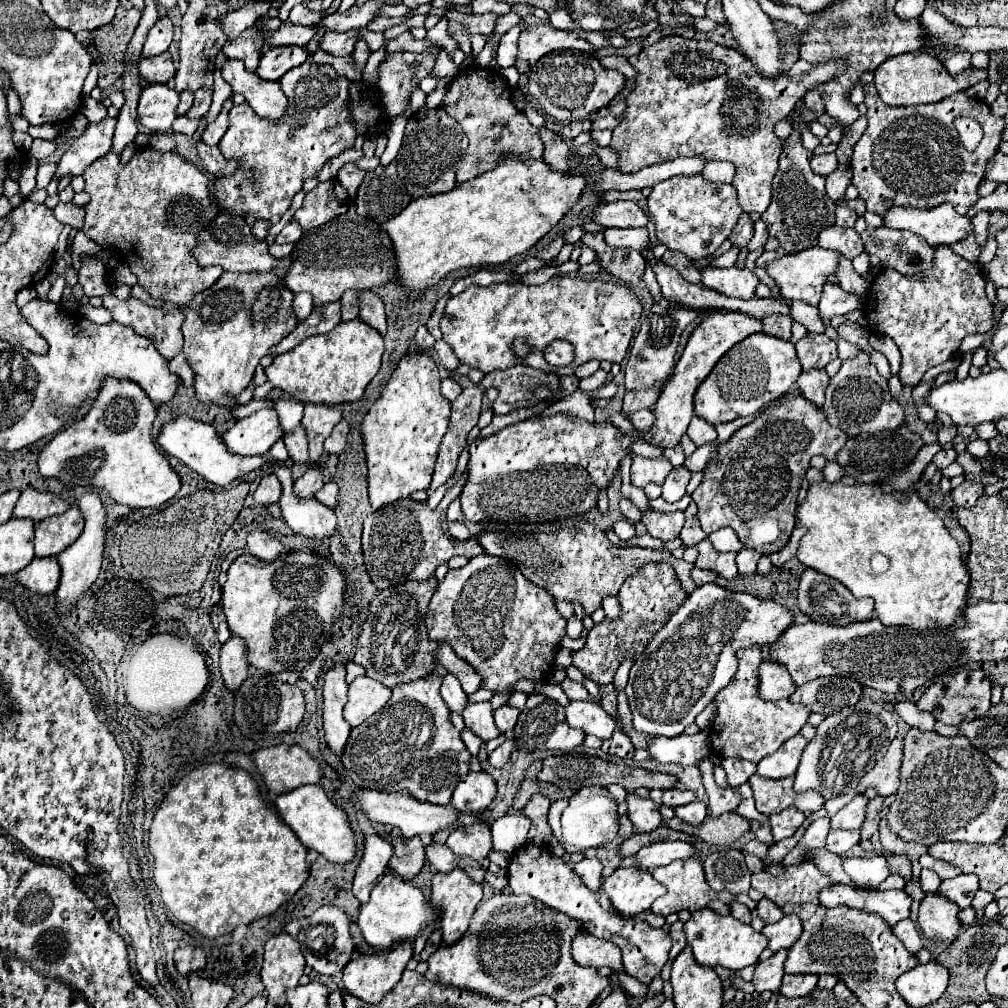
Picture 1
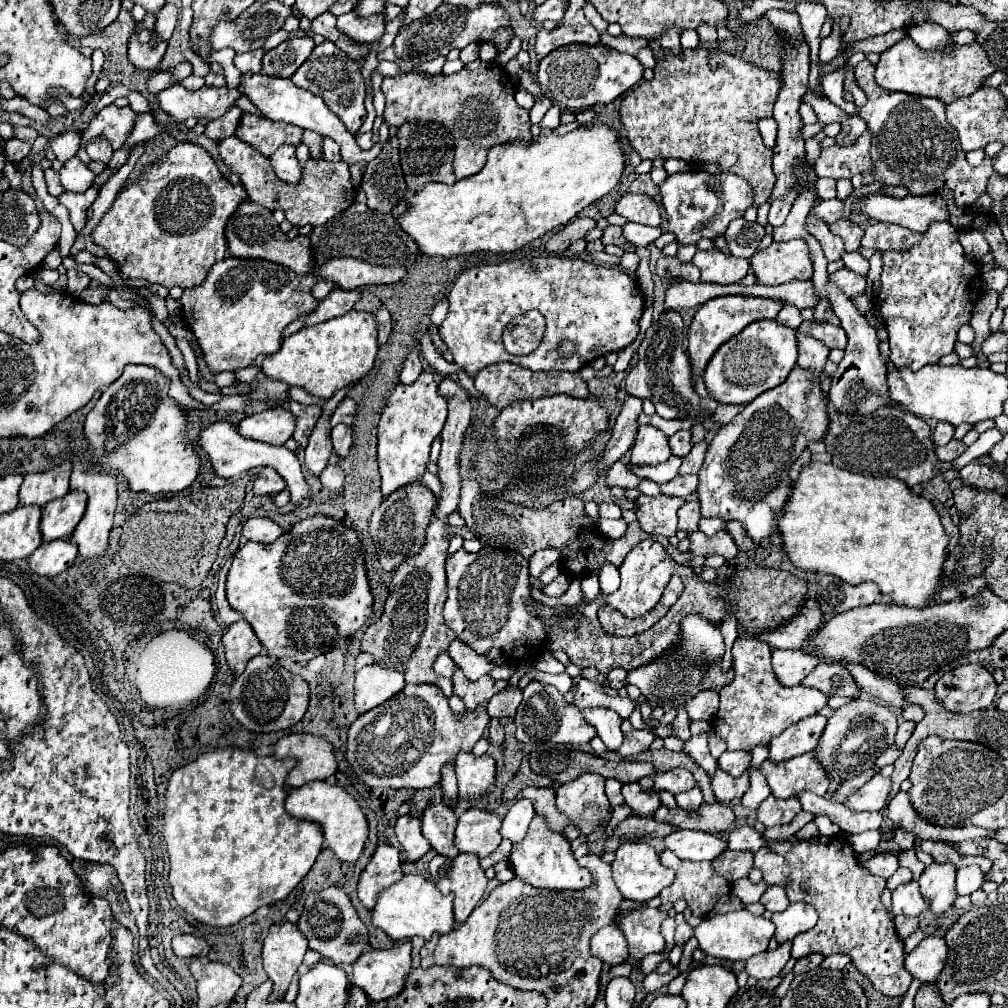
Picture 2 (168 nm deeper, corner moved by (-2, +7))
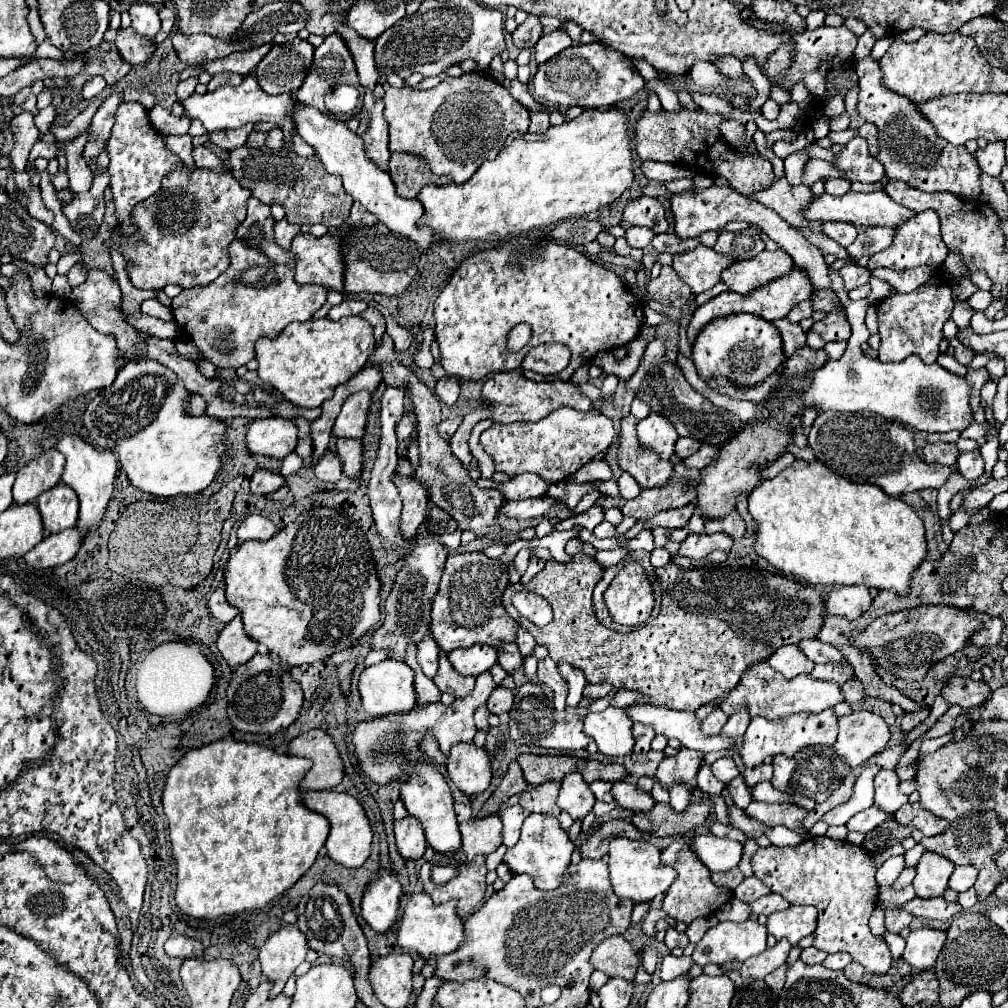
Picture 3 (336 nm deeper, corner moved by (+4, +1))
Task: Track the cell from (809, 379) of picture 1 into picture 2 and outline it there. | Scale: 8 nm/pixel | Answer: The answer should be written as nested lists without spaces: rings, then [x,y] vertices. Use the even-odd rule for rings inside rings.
[[[796,331],[798,335],[798,367],[804,367],[804,369],[816,369],[820,371],[820,379],[824,381],[824,363],[826,363],[826,357],[828,357],[828,349],[816,341],[814,337],[808,337],[800,331]]]

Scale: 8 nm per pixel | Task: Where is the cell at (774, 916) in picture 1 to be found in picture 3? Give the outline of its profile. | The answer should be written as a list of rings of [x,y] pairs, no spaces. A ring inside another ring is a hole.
[[[770,893],[770,895],[766,895],[766,897],[762,897],[762,899],[754,901],[754,903],[750,903],[750,907],[752,907],[752,913],[754,913],[754,915],[760,915],[760,913],[772,915],[772,913],[776,913],[776,911],[788,909],[790,903],[788,903],[782,895]]]

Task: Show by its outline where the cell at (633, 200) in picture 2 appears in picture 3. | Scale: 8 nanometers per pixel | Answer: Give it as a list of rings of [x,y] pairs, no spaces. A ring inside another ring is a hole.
[[[638,197],[638,199],[630,201],[624,209],[622,219],[628,221],[630,225],[648,227],[654,233],[666,233],[668,231],[664,207],[660,205],[658,199],[652,199],[652,197]]]

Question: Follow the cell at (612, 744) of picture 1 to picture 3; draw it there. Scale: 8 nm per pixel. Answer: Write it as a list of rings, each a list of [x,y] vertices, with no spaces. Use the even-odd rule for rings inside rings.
[[[634,723],[632,725],[632,735],[634,735],[634,753],[646,753],[650,751],[650,743],[654,739],[654,731],[652,727],[642,727],[640,723]]]

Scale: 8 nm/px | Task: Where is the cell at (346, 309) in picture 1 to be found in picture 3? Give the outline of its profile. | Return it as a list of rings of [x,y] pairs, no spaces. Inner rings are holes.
[[[368,307],[364,313],[362,313],[362,317],[374,327],[374,337],[378,339],[378,343],[380,343],[380,337],[382,337],[382,333],[386,331],[386,321],[384,321],[384,315],[380,313],[380,311],[376,311],[374,307]]]

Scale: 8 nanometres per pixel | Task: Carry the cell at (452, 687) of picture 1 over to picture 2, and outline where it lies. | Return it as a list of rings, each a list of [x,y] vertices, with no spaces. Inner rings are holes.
[[[440,653],[440,657],[436,657],[436,661],[434,661],[434,673],[436,675],[442,675],[442,677],[452,677],[452,673],[454,673],[454,669],[456,669],[456,665],[454,665],[454,661],[450,659],[450,655],[448,653]]]

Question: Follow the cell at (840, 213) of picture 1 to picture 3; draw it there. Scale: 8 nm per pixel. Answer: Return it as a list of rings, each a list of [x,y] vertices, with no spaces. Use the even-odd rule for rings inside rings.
[[[828,179],[826,181],[826,193],[830,193],[830,195],[844,195],[848,191],[850,191],[848,179]]]

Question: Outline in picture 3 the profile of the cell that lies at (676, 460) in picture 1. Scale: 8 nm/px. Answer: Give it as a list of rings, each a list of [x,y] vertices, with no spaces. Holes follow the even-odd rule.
[[[680,437],[678,441],[676,441],[676,455],[680,457],[680,459],[686,459],[686,457],[690,457],[694,451],[698,451],[698,447],[700,447],[700,443],[696,441],[696,439],[690,439],[690,437]]]

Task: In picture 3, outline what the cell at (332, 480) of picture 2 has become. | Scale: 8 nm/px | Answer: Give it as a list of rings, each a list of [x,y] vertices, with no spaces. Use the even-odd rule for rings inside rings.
[[[326,453],[316,465],[314,473],[320,481],[332,481],[336,483],[342,477],[342,463],[338,463],[338,457],[332,453]]]

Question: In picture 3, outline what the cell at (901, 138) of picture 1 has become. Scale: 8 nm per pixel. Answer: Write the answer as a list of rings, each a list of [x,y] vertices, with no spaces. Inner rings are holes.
[[[864,57],[856,63],[856,71],[860,75],[860,91],[858,91],[858,115],[864,121],[870,121],[878,129],[878,161],[886,169],[886,177],[890,181],[904,181],[906,185],[918,191],[950,191],[960,199],[974,201],[980,199],[980,167],[972,153],[964,147],[954,147],[946,143],[938,135],[938,131],[930,125],[930,121],[918,111],[918,107],[902,97],[886,91],[882,87],[882,71],[876,61]]]

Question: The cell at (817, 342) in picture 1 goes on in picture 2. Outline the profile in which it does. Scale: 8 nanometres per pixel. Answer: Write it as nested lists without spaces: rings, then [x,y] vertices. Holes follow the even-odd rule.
[[[804,321],[800,325],[800,331],[806,335],[812,335],[820,339],[828,349],[844,349],[846,347],[846,333],[838,325],[822,323],[822,321]]]

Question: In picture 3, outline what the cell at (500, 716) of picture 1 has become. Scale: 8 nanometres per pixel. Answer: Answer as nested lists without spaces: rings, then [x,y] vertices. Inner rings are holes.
[[[496,687],[486,703],[488,711],[492,715],[506,715],[510,709],[512,709],[512,703],[514,703],[514,693],[510,689],[504,689],[504,687]]]

